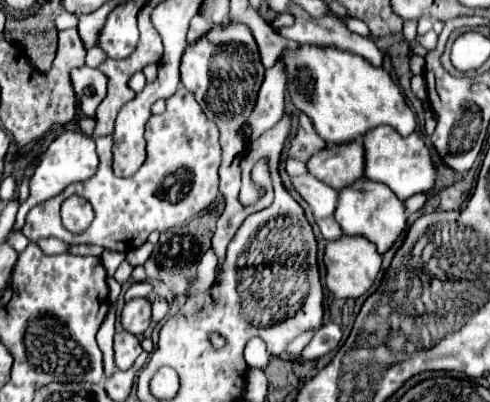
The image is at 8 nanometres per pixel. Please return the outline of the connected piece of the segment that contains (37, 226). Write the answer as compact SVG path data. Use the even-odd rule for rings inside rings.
M178 87L178 91L166 99L166 111L162 115L152 115L146 123L146 163L134 177L118 179L112 173L112 137L98 137L96 149L100 157L98 173L84 181L68 185L58 197L52 197L36 205L28 213L28 221L22 233L30 241L40 237L58 237L70 245L94 243L110 251L128 253L140 247L152 231L164 231L178 223L188 221L208 205L218 195L218 167L220 167L220 145L218 127L208 121L194 95ZM80 195L94 207L94 221L90 227L74 235L60 219L60 205L66 197Z

